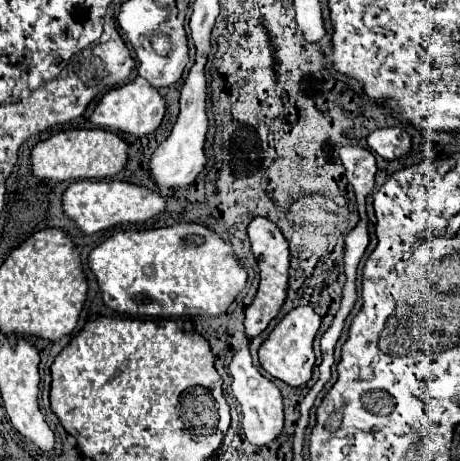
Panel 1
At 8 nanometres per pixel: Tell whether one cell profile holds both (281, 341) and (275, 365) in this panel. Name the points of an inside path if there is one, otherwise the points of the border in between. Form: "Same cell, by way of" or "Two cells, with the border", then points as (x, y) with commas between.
Same cell, by way of (282, 352)

